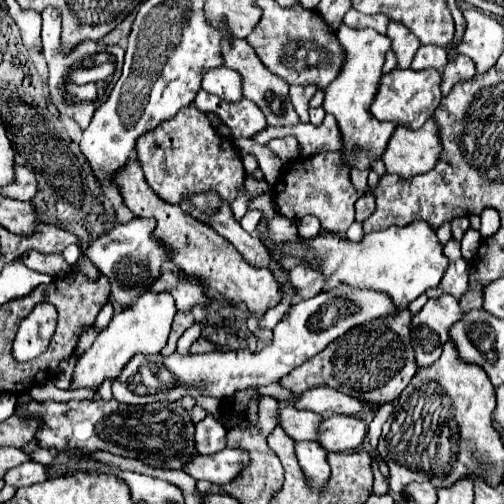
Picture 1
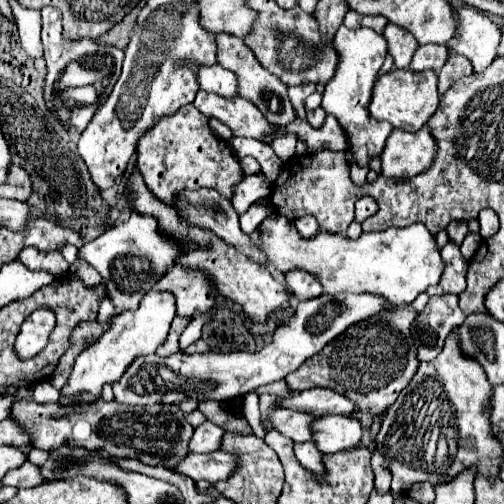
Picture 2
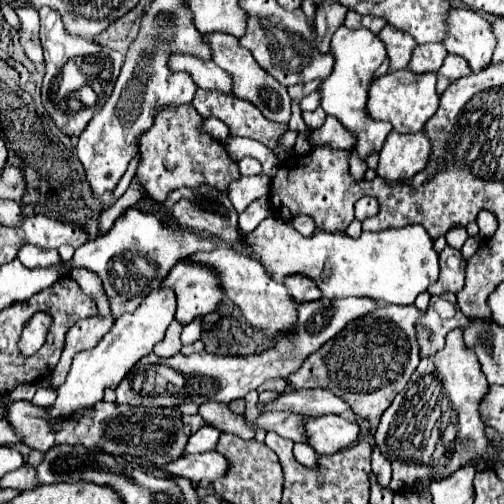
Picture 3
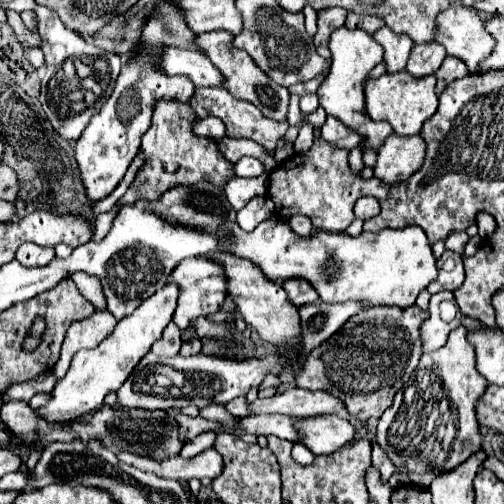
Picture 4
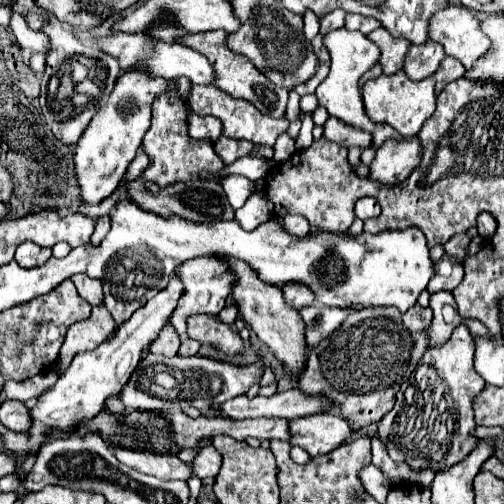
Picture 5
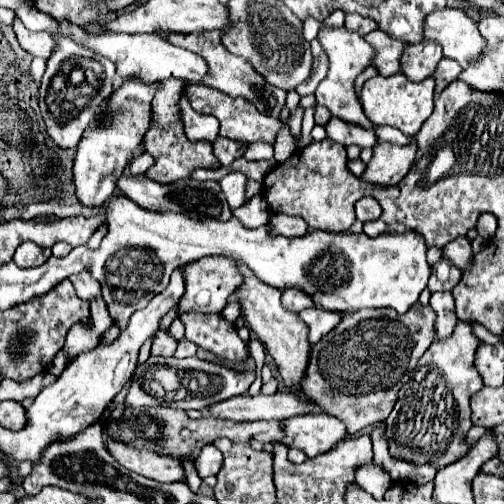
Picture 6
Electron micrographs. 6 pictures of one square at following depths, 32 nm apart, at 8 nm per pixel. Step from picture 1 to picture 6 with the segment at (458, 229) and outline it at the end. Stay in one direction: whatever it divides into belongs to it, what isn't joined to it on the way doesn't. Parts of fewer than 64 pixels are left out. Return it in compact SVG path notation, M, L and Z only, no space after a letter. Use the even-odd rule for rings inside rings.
M458 236L456 240L448 242L442 248L443 256L447 257L454 264L458 264L458 268L466 270L470 260L472 260L472 250L470 250L470 240L466 236Z

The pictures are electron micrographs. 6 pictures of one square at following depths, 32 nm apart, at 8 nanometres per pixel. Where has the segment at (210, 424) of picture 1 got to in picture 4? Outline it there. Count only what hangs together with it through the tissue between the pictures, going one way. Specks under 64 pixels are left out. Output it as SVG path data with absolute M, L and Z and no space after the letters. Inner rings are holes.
M208 430L208 432L202 432L202 434L198 434L198 436L194 436L192 442L188 442L188 444L182 448L180 456L182 456L182 458L190 458L190 456L200 454L202 450L212 448L214 442L216 442L216 436L218 436L218 434L216 434L216 432L212 434L210 430Z

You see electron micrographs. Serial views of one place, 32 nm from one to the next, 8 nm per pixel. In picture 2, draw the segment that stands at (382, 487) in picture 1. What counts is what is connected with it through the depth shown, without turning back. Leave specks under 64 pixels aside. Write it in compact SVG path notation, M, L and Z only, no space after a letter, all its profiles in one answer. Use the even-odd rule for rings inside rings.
M374 452L372 454L372 468L374 468L374 476L376 476L376 480L374 480L374 488L380 492L380 494L384 494L384 492L388 492L388 484L390 484L390 472L386 470L386 462L384 462L384 458L378 454L378 452Z

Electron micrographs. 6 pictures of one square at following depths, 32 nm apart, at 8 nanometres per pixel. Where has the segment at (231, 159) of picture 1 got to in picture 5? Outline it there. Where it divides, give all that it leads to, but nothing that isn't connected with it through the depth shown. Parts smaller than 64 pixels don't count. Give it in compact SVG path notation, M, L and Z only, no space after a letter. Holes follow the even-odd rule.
M158 96L152 104L152 126L148 128L142 148L150 158L150 166L142 172L142 178L154 182L160 188L172 186L176 182L192 182L200 178L200 172L208 172L216 176L220 184L224 176L220 176L226 168L222 158L216 154L214 144L210 140L196 140L188 134L188 106L178 100L178 96ZM109 215L98 217L96 220L96 226L94 233L90 238L90 243L94 245L100 244L100 242L104 239L106 234L110 230L110 217Z

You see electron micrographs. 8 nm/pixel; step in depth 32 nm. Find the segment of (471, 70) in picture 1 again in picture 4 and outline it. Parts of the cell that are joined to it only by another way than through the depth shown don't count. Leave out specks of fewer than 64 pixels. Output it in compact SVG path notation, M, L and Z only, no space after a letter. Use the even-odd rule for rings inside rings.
M446 56L444 58L444 64L438 68L436 72L436 78L438 78L438 84L436 84L436 92L440 94L452 80L458 80L458 78L464 78L468 76L470 70L466 68L466 64L456 58L456 56Z

